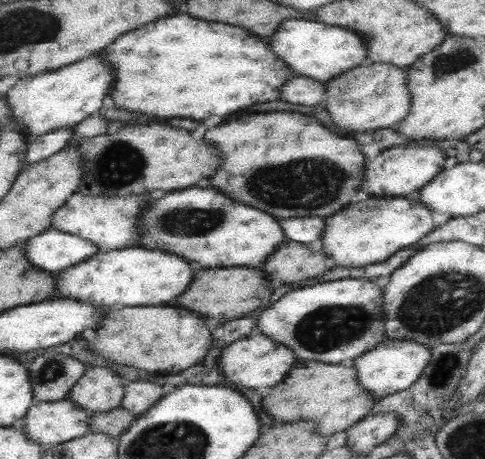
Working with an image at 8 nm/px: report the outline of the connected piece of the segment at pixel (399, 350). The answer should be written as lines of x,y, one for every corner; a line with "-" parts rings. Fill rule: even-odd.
386,338
372,349
356,356
351,365
355,369
360,387
373,399
378,400
397,391
407,390
420,376
420,370
425,368
428,360
429,347
408,340
399,341

